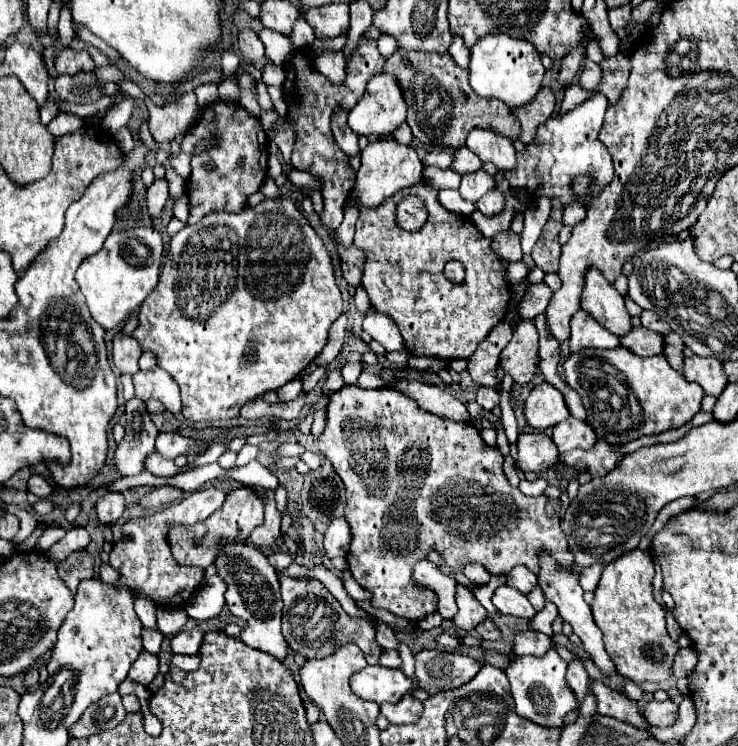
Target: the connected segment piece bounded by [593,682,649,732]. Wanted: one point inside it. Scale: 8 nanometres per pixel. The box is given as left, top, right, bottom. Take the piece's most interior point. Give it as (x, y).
(613, 704)

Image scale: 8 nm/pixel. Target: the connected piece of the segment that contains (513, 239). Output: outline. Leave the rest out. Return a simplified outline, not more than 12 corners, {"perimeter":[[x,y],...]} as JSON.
{"perimeter":[[519,234],[493,236],[493,248],[507,262],[523,256]]}

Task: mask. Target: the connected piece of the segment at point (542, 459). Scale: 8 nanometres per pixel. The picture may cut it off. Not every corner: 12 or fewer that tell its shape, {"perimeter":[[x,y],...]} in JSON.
{"perimeter":[[543,432],[517,440],[517,468],[543,472],[557,462],[557,448]]}

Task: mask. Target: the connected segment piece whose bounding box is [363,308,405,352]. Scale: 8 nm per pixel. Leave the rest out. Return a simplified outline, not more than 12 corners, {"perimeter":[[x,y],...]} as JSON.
{"perimeter":[[365,312],[363,330],[387,352],[403,350],[403,338],[387,314]]}

